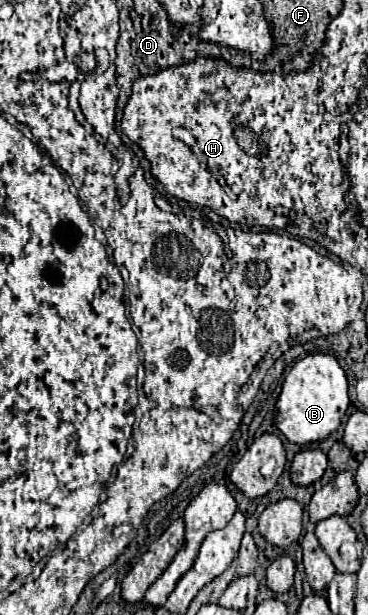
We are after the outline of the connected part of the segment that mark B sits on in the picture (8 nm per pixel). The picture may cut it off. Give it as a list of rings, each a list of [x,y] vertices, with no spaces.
[[[311,354],[291,368],[275,404],[275,424],[291,444],[313,444],[325,440],[341,426],[349,406],[347,376],[339,362],[329,354]]]

